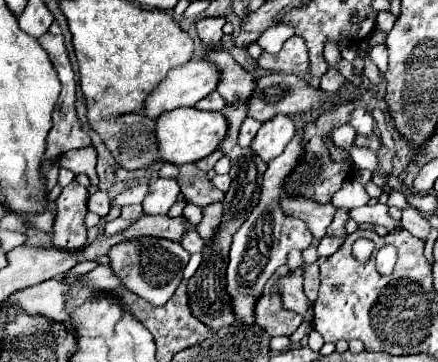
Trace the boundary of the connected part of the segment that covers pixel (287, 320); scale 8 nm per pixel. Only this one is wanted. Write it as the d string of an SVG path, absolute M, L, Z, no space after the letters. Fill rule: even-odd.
M287 266L279 268L271 280L267 282L267 288L263 292L263 296L259 298L259 304L255 306L255 316L257 316L257 324L269 334L269 336L291 336L299 324L303 322L303 318L295 312L289 312L283 308L279 290L277 290L277 280L287 276L291 270Z

